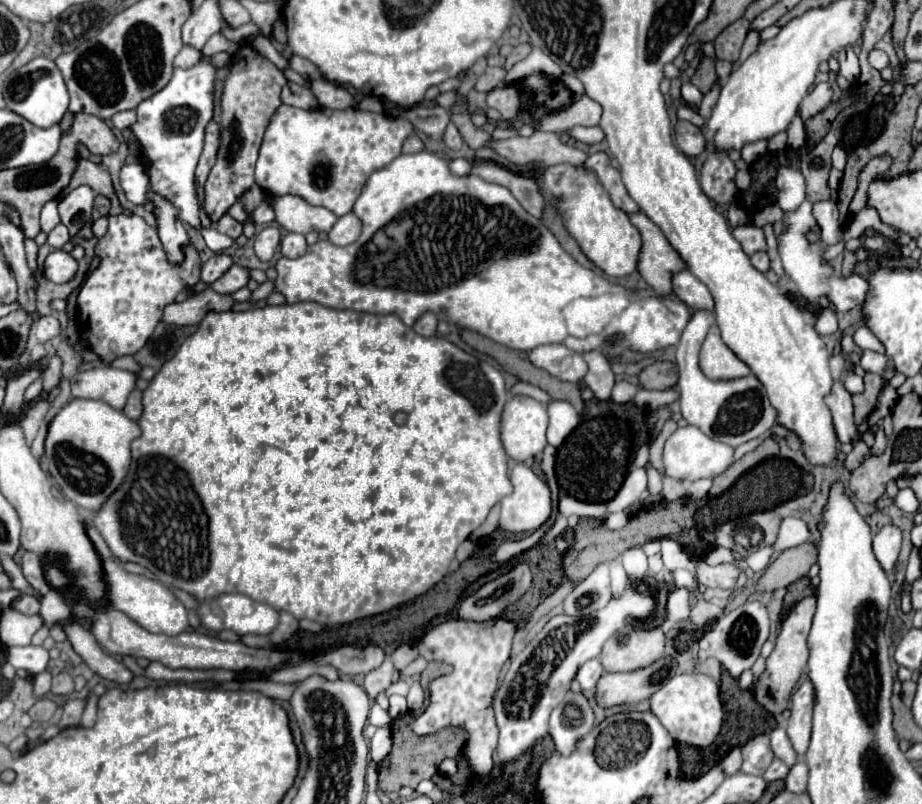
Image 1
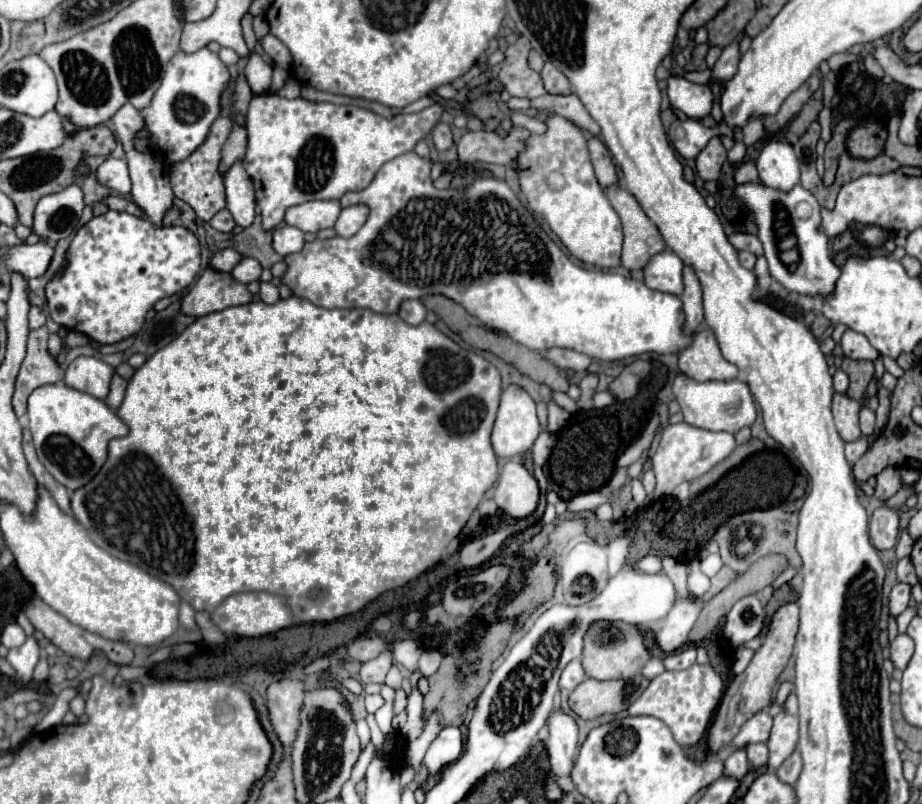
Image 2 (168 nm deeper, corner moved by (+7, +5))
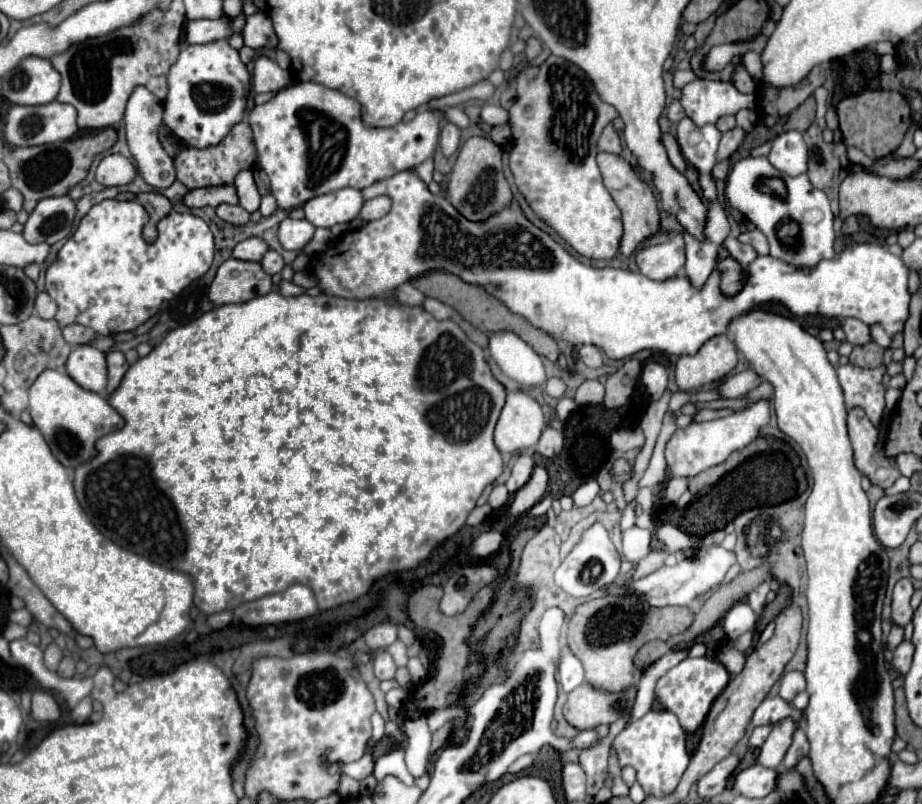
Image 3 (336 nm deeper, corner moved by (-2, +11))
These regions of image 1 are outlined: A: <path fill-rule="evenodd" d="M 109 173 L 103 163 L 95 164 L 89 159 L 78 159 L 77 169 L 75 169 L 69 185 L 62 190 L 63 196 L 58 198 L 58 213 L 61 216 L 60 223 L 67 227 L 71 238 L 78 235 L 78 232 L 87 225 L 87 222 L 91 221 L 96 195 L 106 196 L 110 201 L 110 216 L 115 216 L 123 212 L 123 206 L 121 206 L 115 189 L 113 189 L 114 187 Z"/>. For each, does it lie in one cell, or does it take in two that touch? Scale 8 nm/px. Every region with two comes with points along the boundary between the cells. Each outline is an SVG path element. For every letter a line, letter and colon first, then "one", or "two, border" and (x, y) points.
A: two, border (96, 194), (84, 184), (78, 185), (63, 195)

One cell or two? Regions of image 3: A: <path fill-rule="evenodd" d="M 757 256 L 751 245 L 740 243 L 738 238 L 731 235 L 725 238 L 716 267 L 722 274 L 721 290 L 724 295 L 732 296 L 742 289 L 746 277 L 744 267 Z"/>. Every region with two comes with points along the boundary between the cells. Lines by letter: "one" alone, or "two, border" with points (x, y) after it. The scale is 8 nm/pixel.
A: two, border (722, 248), (732, 258), (743, 267)

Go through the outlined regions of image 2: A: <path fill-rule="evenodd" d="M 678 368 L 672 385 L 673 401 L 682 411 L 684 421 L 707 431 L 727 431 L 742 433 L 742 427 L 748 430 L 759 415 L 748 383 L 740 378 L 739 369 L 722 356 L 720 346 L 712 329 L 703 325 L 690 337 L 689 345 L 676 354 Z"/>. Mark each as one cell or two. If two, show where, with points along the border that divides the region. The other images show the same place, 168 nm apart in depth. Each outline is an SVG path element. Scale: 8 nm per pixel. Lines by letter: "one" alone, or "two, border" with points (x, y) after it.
A: two, border (677, 371), (681, 371), (699, 381), (729, 380), (737, 376), (739, 377)

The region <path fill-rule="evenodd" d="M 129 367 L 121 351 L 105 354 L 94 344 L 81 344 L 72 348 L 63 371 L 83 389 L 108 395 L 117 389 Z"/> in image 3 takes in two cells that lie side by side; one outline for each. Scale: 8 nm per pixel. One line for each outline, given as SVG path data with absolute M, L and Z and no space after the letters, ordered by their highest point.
M94 344L78 345L72 348L63 371L83 389L106 395L108 372L105 355Z
M109 350L105 355L105 359L108 372L106 395L108 395L113 393L117 389L117 386L120 385L130 364L127 363L126 357L121 351Z

